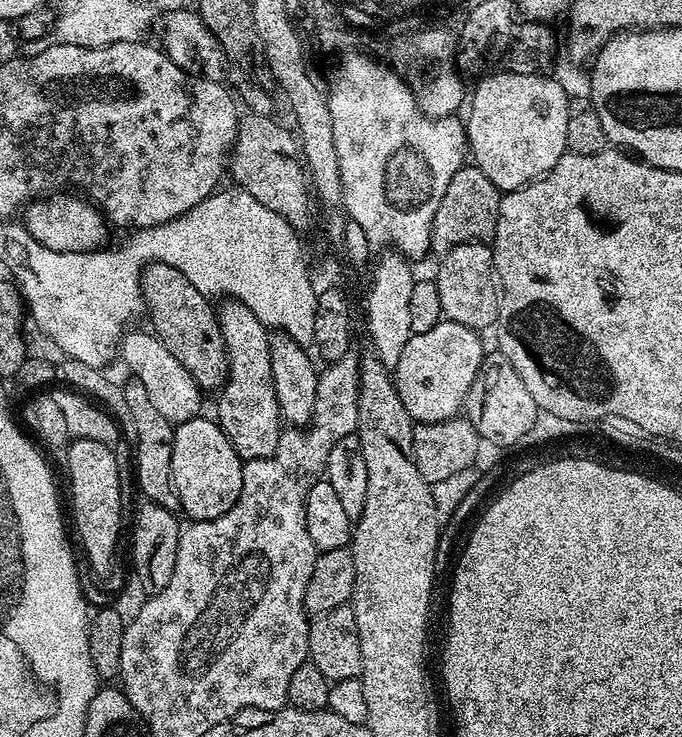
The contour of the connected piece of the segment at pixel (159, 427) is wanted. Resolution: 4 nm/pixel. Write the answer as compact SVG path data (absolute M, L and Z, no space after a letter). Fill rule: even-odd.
M134 378L123 385L126 394L126 407L134 421L136 436L134 438L134 481L140 487L145 501L163 508L176 510L180 508L180 500L176 496L176 487L172 485L172 433L174 426L166 418L162 418L150 394L146 394L146 386Z

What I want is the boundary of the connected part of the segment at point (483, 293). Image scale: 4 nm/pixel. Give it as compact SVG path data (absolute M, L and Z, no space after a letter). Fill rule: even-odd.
M487 243L459 244L439 257L434 279L442 302L443 319L453 320L467 328L491 329L500 309L498 281L492 266L492 249Z

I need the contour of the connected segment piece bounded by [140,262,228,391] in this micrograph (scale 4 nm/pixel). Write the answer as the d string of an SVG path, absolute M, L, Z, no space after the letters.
M155 262L144 265L140 274L140 289L144 295L146 316L152 319L151 331L166 346L166 350L170 350L170 354L174 354L174 358L190 370L193 382L200 389L223 389L228 380L228 355L213 301L203 296L198 286L186 278L186 274Z

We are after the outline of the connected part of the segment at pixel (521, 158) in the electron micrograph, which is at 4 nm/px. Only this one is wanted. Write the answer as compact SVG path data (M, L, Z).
M493 72L479 81L480 84L476 89L471 89L470 103L467 105L468 120L466 119L466 135L468 137L467 151L474 159L475 167L482 170L482 174L486 174L486 178L490 178L490 182L494 182L494 186L500 189L501 193L512 192L516 188L526 186L532 180L538 179L539 176L545 176L551 168L561 160L565 152L568 151L568 139L566 138L566 110L568 109L569 93L564 93L564 88L556 80L548 80L547 75L531 76L530 74L514 74L513 72Z

